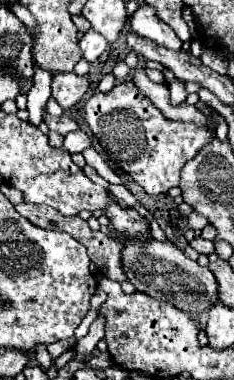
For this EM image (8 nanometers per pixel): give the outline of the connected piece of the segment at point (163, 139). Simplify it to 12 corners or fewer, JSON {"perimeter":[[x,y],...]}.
{"perimeter":[[136,87],[86,101],[108,157],[148,195],[214,139],[170,121]]}

